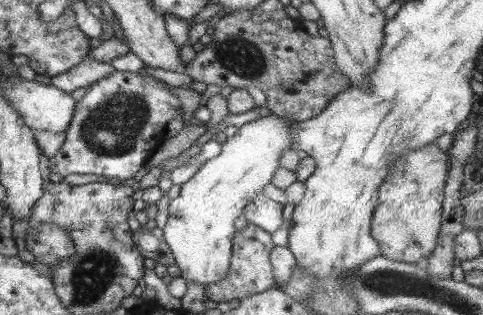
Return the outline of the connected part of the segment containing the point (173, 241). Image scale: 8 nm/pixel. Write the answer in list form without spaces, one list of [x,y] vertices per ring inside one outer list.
[[[271,114],[240,126],[236,134],[228,137],[222,144],[222,153],[204,162],[194,173],[194,177],[181,185],[178,197],[170,200],[163,235],[174,254],[174,271],[186,281],[197,281],[206,287],[209,283],[220,281],[226,275],[232,259],[232,241],[237,232],[234,221],[243,216],[247,205],[272,182],[274,173],[279,169],[282,152],[291,149],[292,124],[293,120]]]

